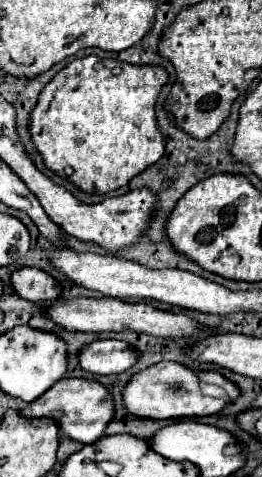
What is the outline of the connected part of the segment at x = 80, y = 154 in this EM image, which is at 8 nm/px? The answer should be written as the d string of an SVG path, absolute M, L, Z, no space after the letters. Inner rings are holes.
M99 56L77 58L67 64L43 90L35 110L31 112L31 140L41 152L45 166L59 176L69 178L85 192L113 192L125 186L133 176L155 164L165 150L165 134L161 134L155 118L155 102L169 74L161 66L135 66L119 60L103 60Z

